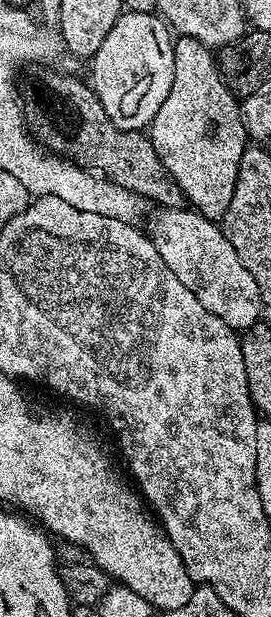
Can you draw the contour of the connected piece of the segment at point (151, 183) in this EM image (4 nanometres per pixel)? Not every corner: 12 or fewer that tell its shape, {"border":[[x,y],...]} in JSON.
{"border":[[58,68],[23,85],[43,150],[163,210],[187,205],[143,131]]}

